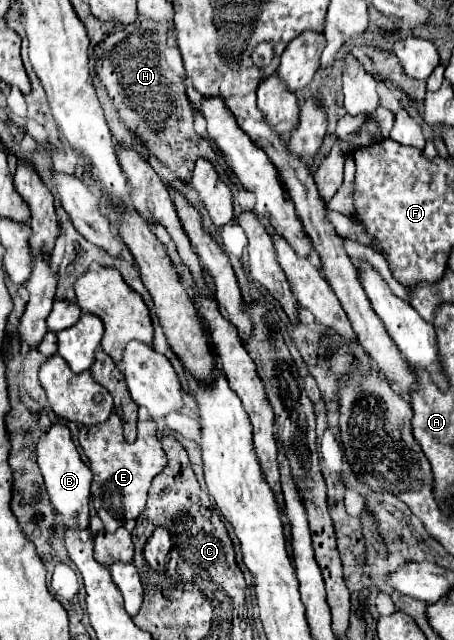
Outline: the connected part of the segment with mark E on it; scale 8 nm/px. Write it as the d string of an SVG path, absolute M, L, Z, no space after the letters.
M112 413L104 423L80 427L78 441L82 445L84 455L88 457L88 465L94 473L92 479L92 497L94 509L104 523L104 529L114 533L120 525L130 519L136 519L144 505L146 493L150 489L152 479L166 467L166 455L160 447L158 431L154 421L138 423L138 437L134 443L128 443L122 437L122 421L116 413Z

